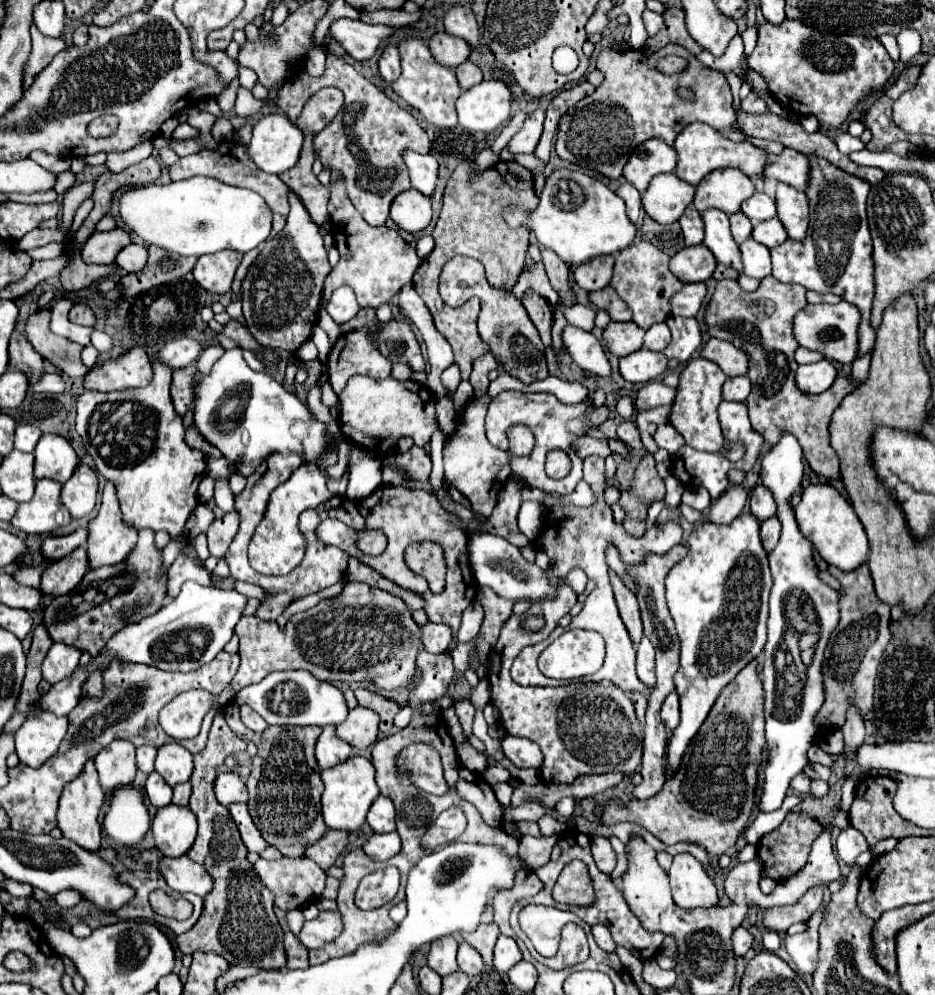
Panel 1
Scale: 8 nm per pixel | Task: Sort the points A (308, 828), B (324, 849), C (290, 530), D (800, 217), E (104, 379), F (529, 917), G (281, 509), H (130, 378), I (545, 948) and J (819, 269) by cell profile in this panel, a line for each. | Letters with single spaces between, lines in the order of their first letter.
A
B
C G
D
E H
F I
J

